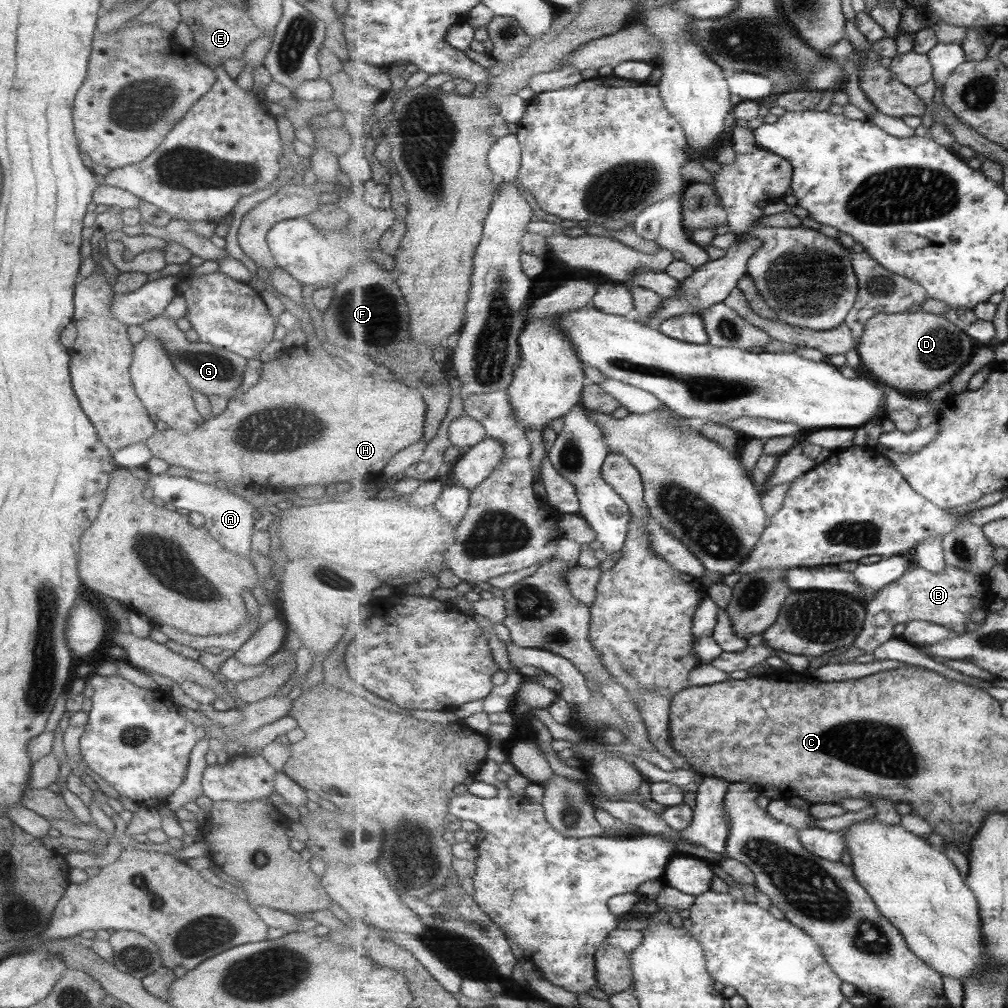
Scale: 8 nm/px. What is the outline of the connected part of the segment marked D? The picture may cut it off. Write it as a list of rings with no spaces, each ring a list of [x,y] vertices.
[[[923,310],[915,313],[876,314],[860,338],[858,354],[864,372],[882,378],[899,390],[935,390],[945,387],[975,355],[974,338],[953,322]]]

